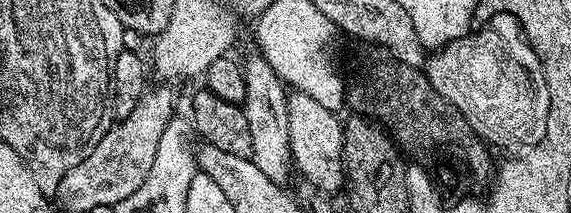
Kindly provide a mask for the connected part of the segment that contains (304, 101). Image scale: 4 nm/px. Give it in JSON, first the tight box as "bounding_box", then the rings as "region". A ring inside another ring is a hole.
{"bounding_box":[287,90,345,193],"region":[[[293,90],[288,93],[287,122],[289,123],[289,141],[296,171],[301,171],[315,187],[318,193],[341,192],[345,182],[345,166],[341,163],[343,154],[343,120],[340,115],[327,106],[322,106],[311,98],[311,94]]]}

